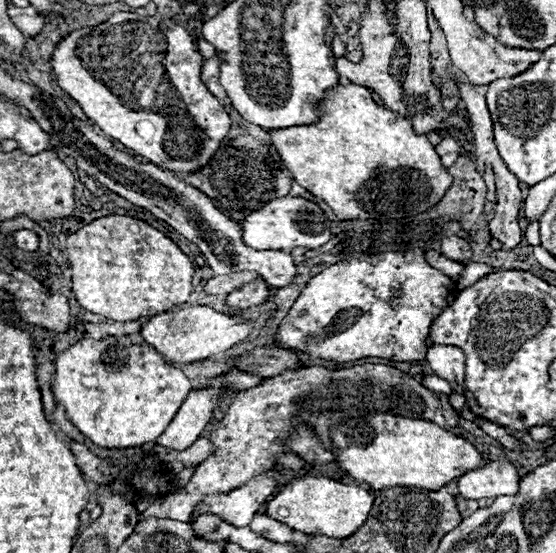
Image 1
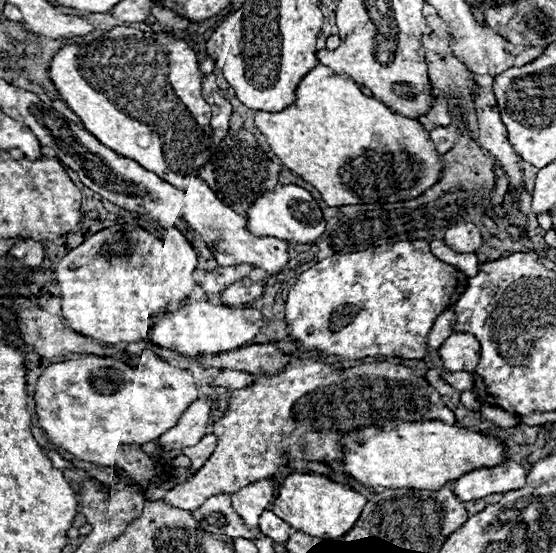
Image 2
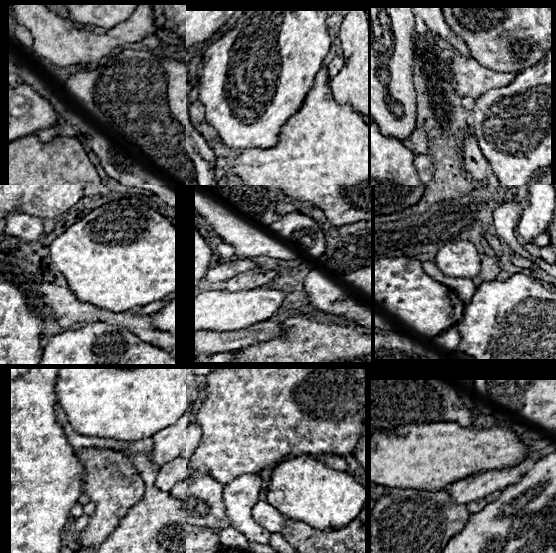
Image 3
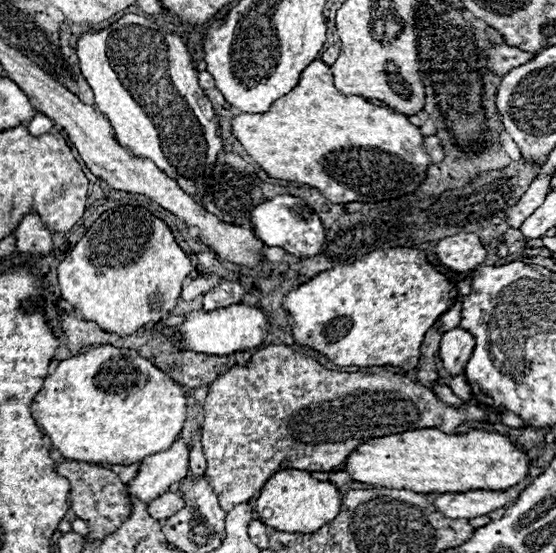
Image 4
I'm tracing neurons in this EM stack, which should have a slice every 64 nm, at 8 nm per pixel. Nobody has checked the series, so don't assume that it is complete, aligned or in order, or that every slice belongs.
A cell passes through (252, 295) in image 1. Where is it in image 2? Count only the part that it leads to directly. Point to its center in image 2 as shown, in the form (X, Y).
(244, 292)

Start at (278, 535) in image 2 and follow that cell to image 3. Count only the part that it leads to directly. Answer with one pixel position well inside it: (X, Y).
(269, 518)

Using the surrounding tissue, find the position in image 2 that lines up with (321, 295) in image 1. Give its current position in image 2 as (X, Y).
(318, 291)

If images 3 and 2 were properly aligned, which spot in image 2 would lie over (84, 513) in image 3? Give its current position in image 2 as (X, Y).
(78, 536)

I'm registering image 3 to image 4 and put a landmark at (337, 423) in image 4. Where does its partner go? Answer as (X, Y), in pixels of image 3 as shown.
(356, 396)

